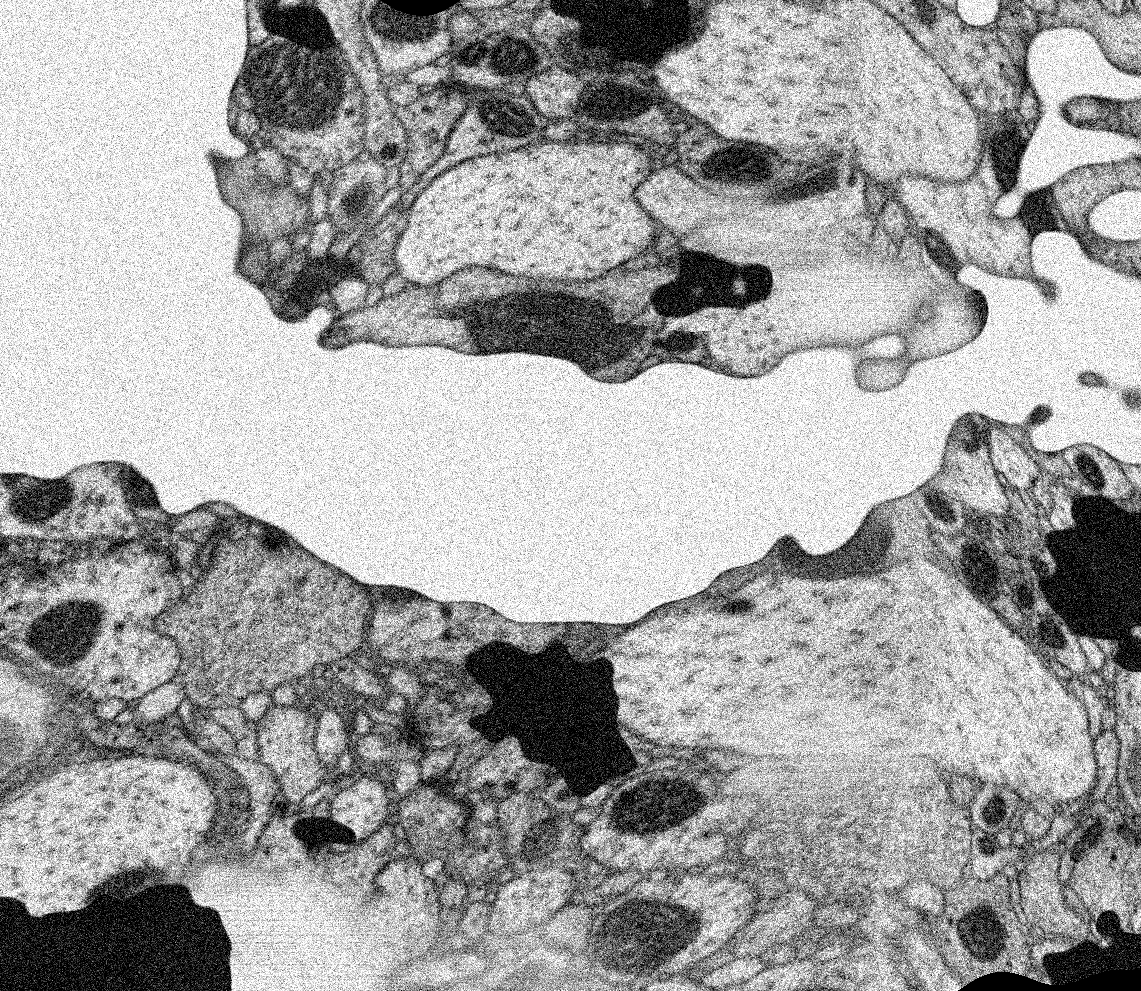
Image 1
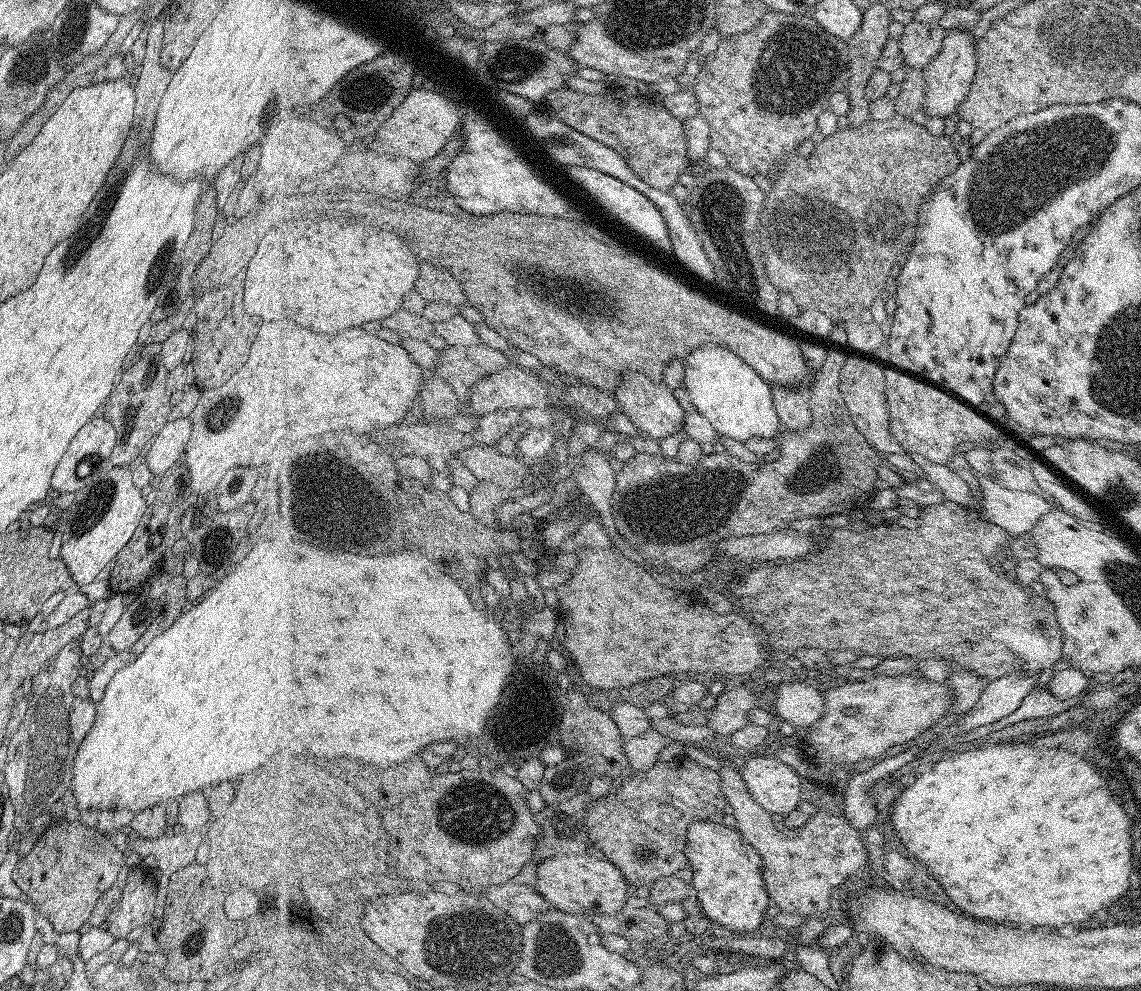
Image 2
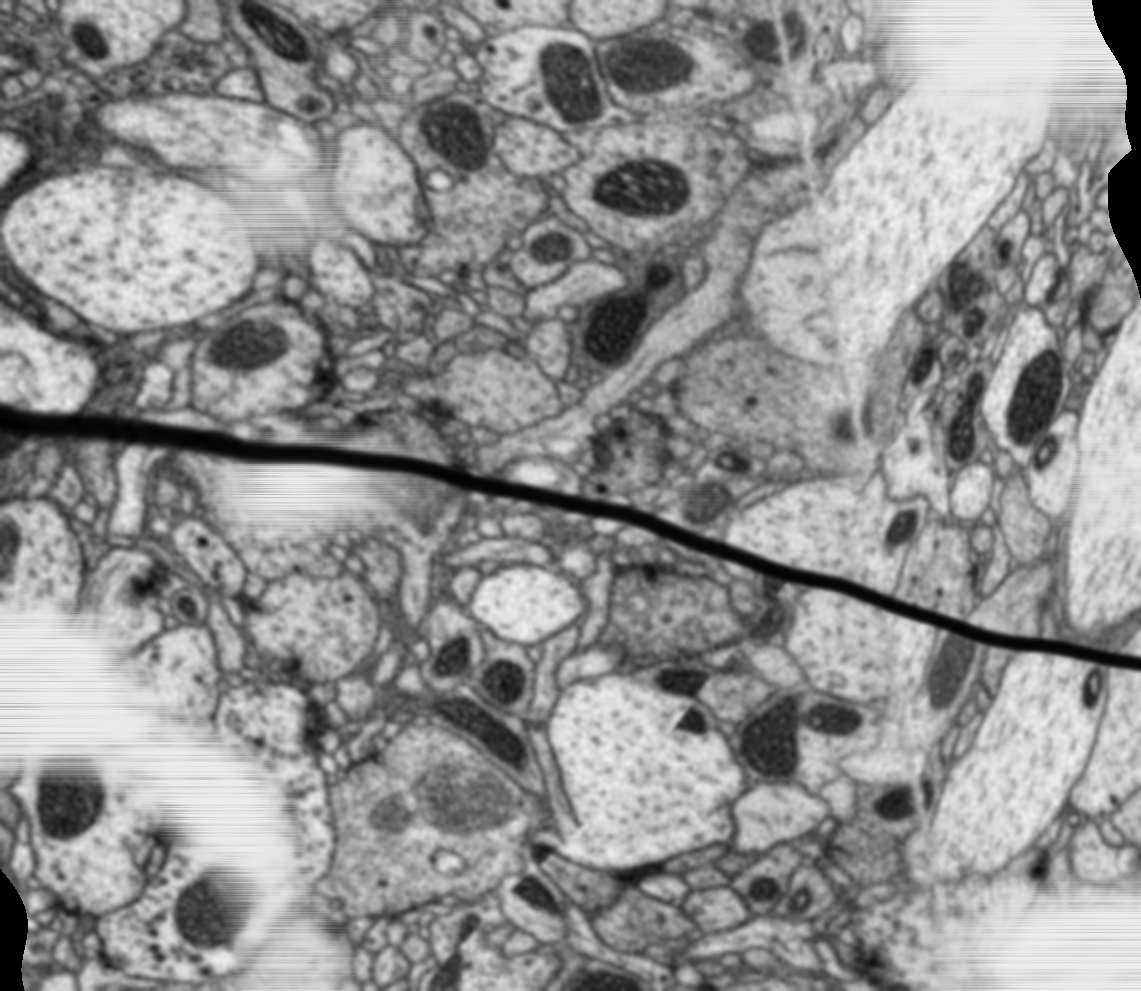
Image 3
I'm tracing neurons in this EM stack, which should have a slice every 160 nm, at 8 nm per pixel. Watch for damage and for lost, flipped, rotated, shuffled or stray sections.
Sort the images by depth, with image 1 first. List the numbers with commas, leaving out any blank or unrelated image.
1, 2, 3

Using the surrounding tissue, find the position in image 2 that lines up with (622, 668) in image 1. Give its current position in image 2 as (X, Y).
(539, 671)

